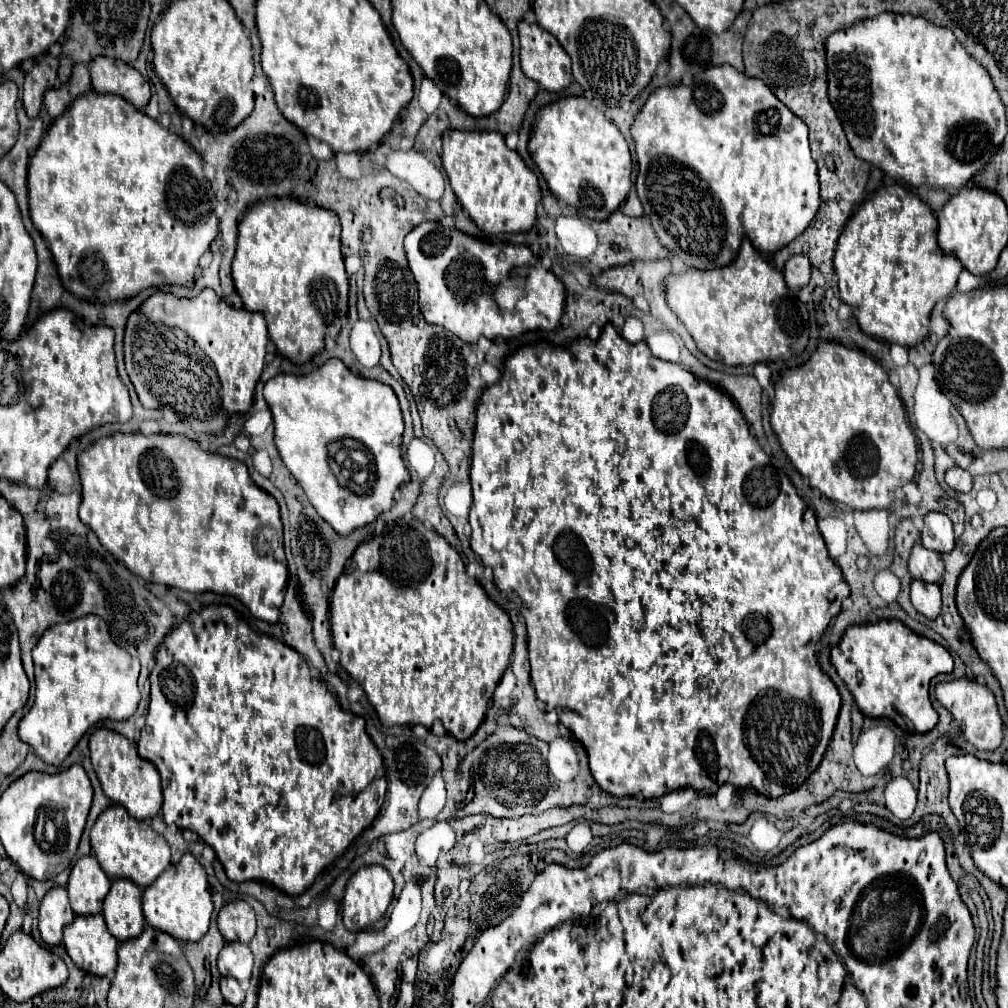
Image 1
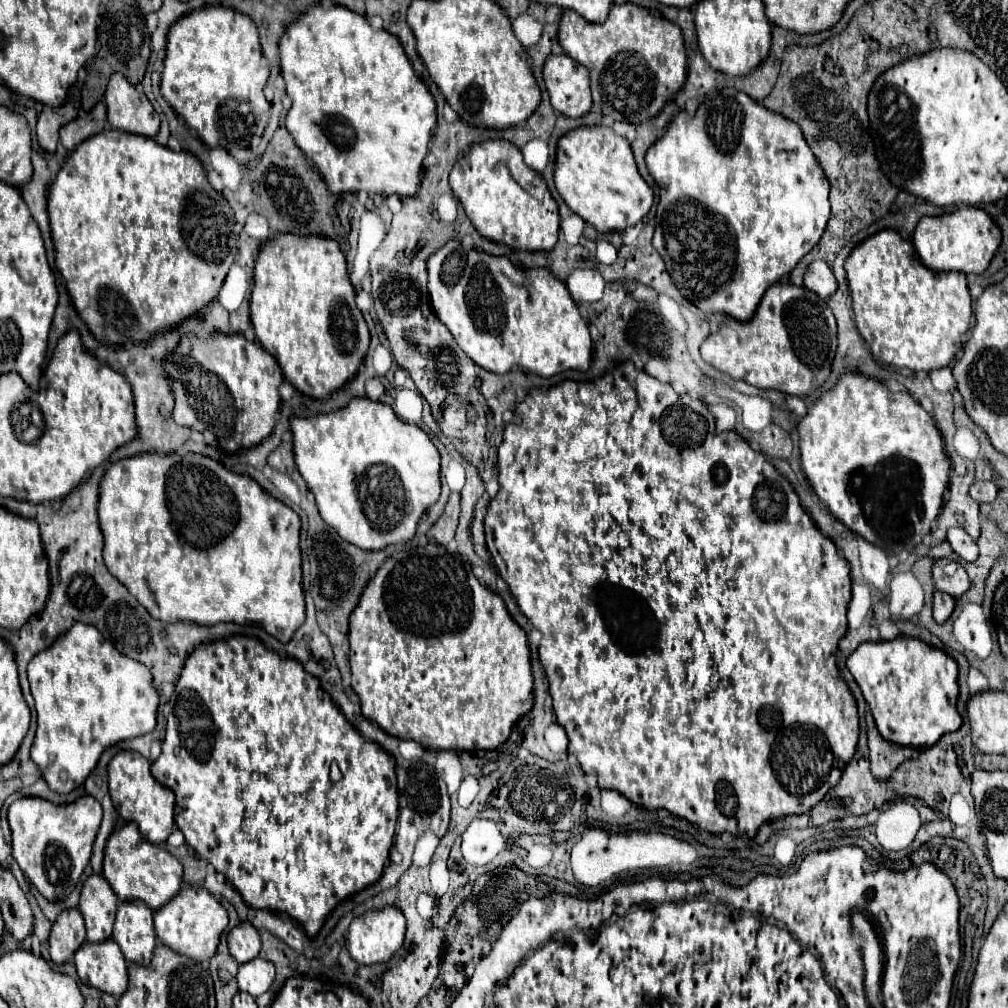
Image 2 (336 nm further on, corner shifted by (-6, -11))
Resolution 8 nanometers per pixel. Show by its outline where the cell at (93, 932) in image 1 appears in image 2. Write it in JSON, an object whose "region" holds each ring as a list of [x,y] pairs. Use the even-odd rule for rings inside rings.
{"region":[[[114,939],[102,943],[86,941],[76,951],[74,965],[80,981],[102,993],[120,997],[128,987],[128,967]]]}

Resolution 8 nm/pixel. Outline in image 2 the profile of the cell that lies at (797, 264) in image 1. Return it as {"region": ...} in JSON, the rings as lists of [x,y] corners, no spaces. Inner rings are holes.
{"region":[[[826,261],[810,263],[804,275],[804,287],[818,293],[822,299],[830,299],[830,295],[834,295],[834,291],[838,289],[834,273],[830,271],[830,265]]]}

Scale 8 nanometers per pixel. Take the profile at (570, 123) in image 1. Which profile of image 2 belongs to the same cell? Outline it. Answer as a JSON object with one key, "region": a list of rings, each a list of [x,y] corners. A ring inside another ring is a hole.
{"region":[[[606,125],[580,127],[560,139],[558,153],[556,153],[554,181],[556,181],[556,189],[562,195],[562,199],[566,201],[566,205],[600,233],[610,233],[610,231],[624,233],[628,227],[640,223],[648,215],[648,211],[654,203],[654,191],[638,173],[630,143],[624,137],[620,137],[612,127],[606,127]]]}

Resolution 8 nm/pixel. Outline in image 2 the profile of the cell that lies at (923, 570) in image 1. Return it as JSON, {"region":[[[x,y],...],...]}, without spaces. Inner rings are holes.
{"region":[[[944,557],[944,559],[938,559],[936,563],[934,563],[934,581],[936,581],[936,589],[938,591],[944,591],[944,593],[948,593],[948,595],[952,595],[952,597],[960,597],[960,595],[964,595],[968,589],[970,589],[970,585],[972,585],[972,581],[970,581],[970,577],[968,577],[968,573],[964,571],[964,567],[962,565],[958,565],[954,559],[950,559],[950,557]]]}

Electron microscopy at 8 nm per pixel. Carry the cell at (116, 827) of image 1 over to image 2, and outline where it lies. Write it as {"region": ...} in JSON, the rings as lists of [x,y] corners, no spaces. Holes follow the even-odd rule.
{"region":[[[124,823],[110,835],[106,843],[102,875],[120,901],[140,899],[152,911],[156,911],[166,905],[174,895],[178,895],[182,883],[182,863],[174,855],[170,855],[162,845],[152,845],[142,839],[136,823]]]}

